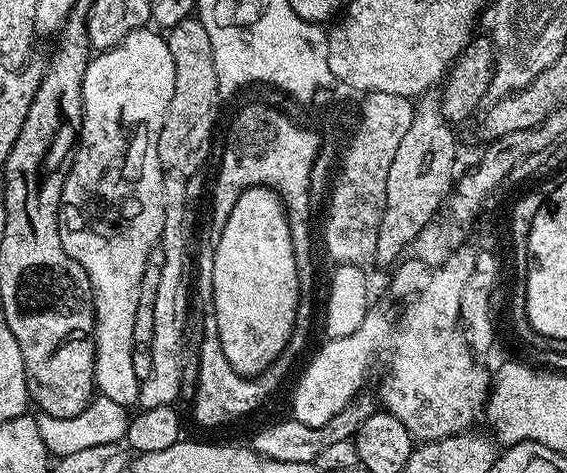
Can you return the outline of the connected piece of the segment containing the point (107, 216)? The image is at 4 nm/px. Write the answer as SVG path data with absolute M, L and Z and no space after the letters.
M152 27L138 31L130 31L122 43L113 49L97 52L89 60L84 72L82 85L84 100L84 118L80 124L78 144L70 158L68 174L62 187L60 200L60 238L62 247L70 259L74 259L84 268L88 282L92 284L92 308L94 310L94 340L96 342L96 389L103 396L114 399L114 403L132 407L140 400L140 380L134 375L134 359L132 358L132 336L134 335L134 315L138 311L138 291L142 291L142 271L146 271L146 259L152 249L160 244L164 233L164 174L166 170L160 166L158 159L158 135L162 135L162 123L166 123L166 111L170 111L170 99L174 99L174 59L170 55L170 47L163 32Z

